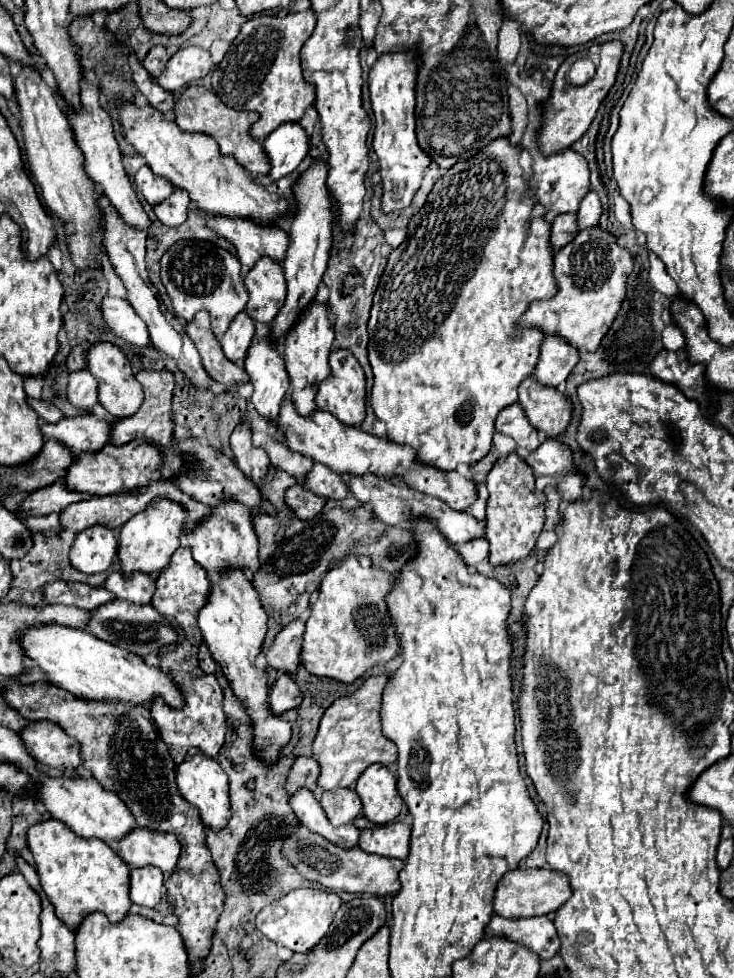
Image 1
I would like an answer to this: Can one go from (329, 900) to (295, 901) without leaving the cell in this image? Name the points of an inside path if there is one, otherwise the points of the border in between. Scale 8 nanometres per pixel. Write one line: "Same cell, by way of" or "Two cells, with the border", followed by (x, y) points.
Same cell, by way of (311, 905)

